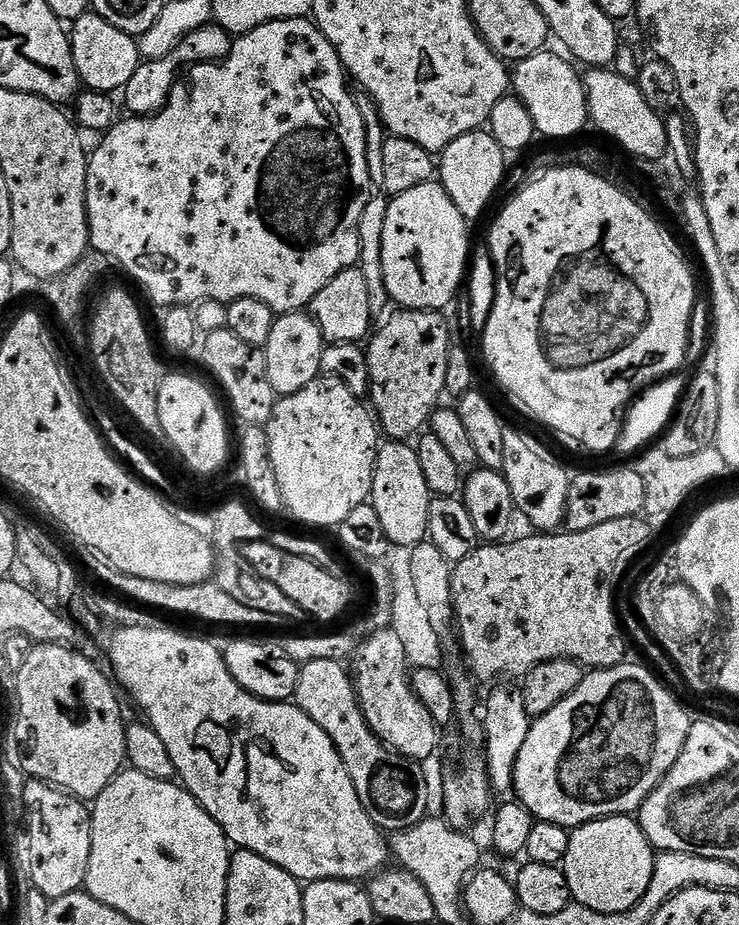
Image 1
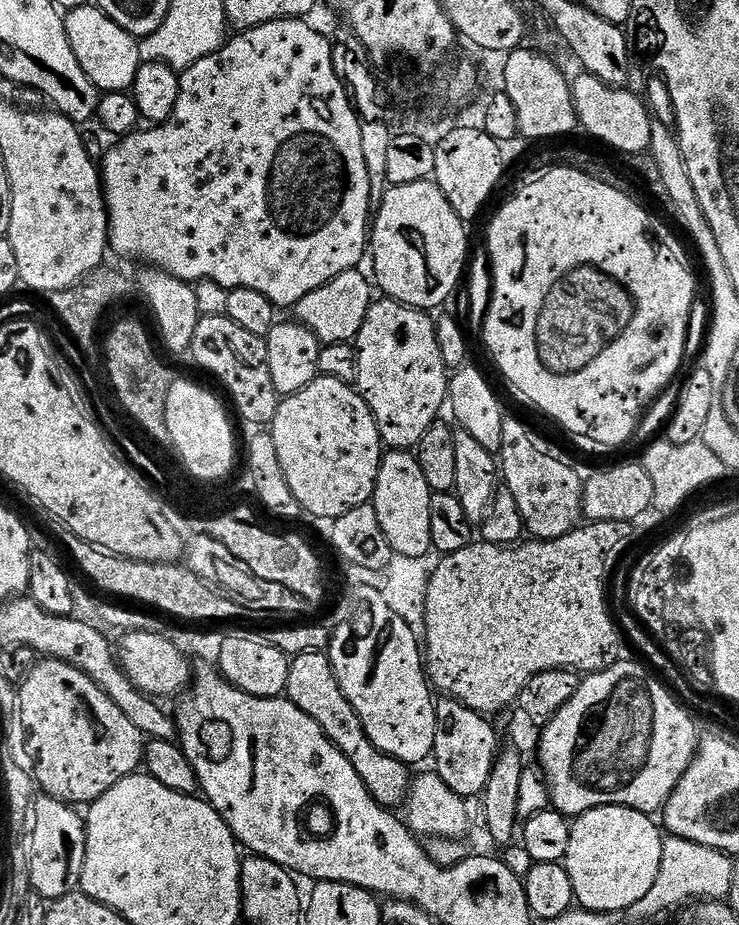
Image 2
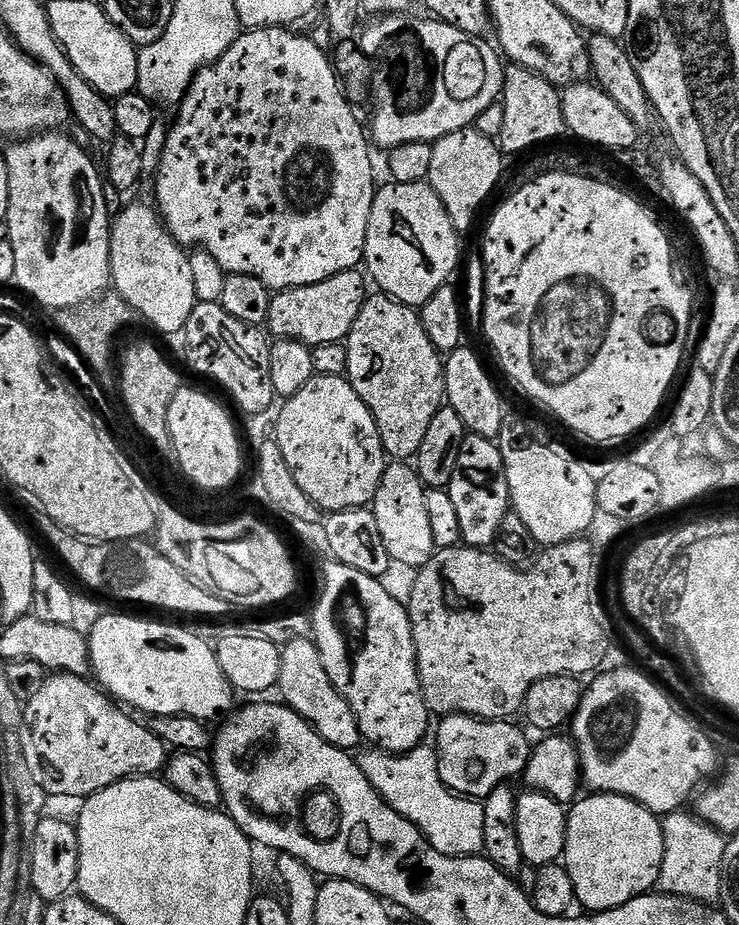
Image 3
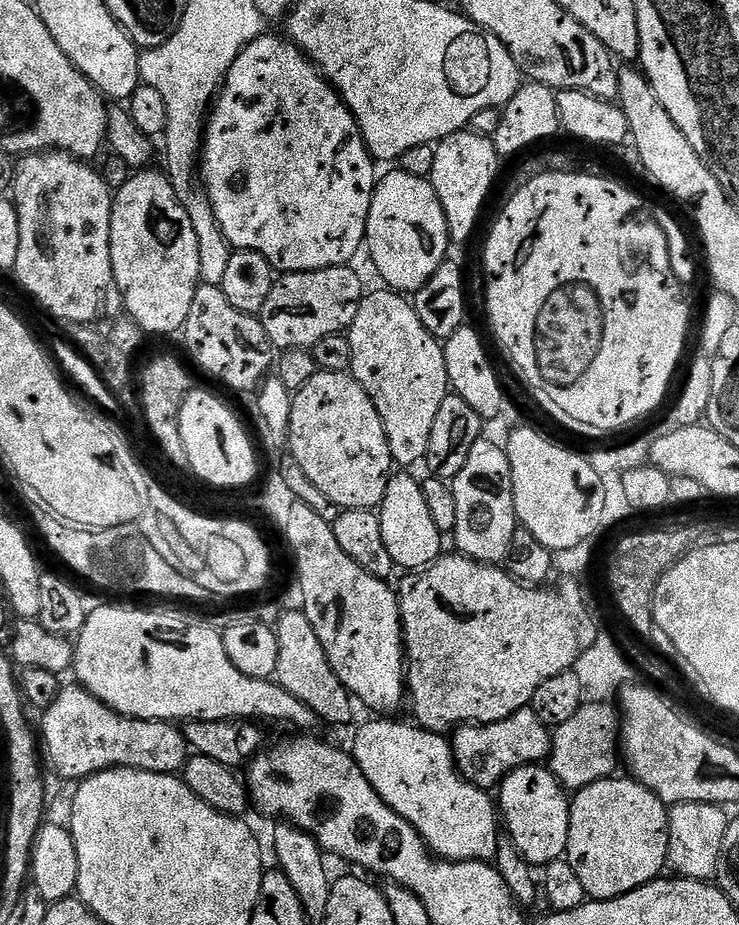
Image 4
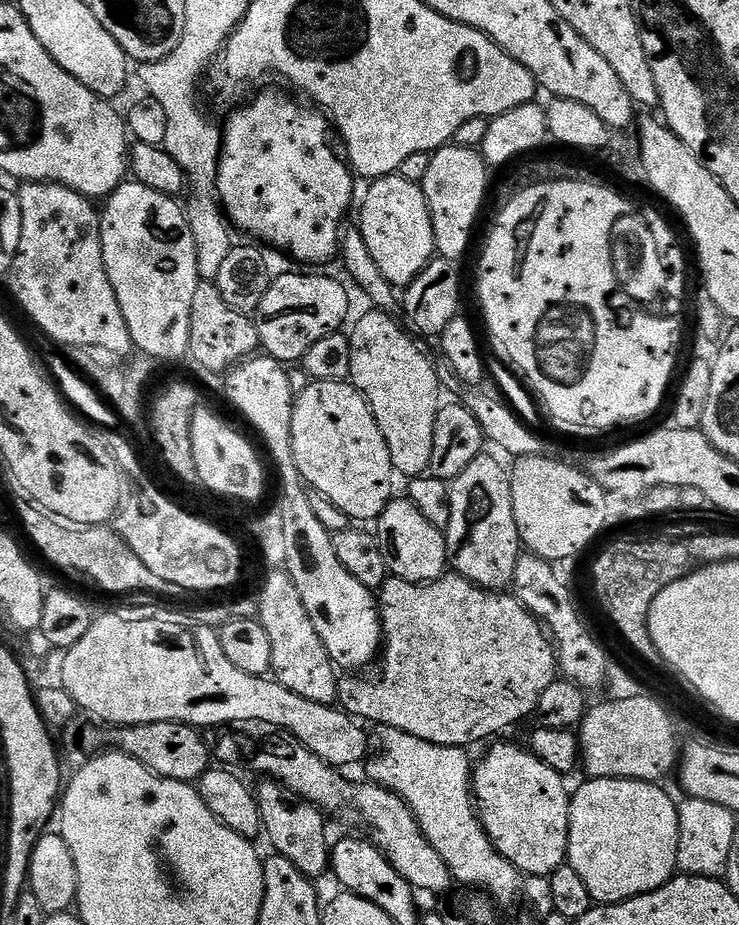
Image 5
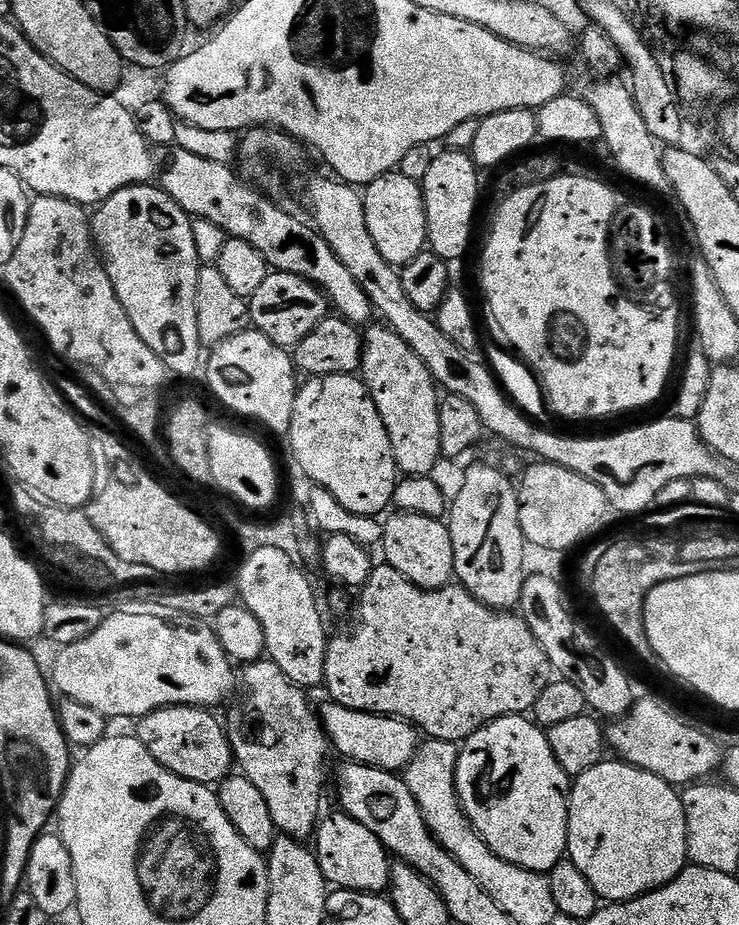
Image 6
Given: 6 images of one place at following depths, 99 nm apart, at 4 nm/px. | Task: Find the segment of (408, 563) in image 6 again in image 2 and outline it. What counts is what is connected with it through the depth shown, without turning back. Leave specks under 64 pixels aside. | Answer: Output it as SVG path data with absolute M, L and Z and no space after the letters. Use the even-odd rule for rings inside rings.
M388 450L380 457L380 469L376 479L376 489L370 501L372 509L378 514L378 523L382 526L382 534L386 534L386 542L390 542L395 555L406 555L408 558L421 559L433 549L430 538L430 502L433 491L427 485L417 457L408 450Z

